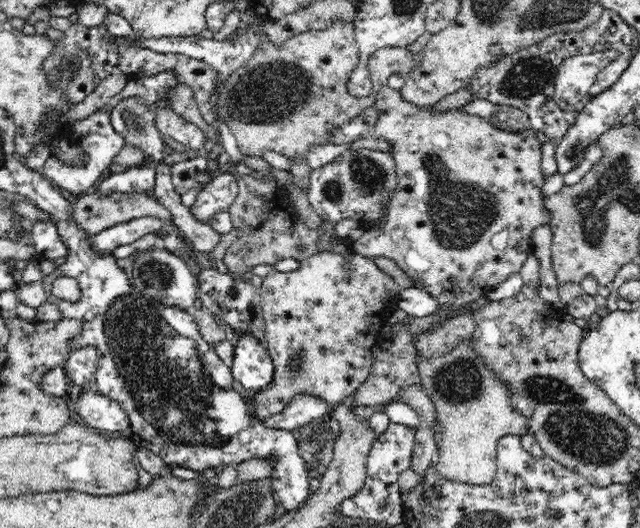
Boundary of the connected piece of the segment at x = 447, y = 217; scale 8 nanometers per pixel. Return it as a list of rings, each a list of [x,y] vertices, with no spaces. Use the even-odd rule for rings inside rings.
[[[388,85],[380,88],[374,107],[378,111],[378,119],[375,123],[375,134],[387,140],[391,144],[391,155],[395,160],[395,174],[398,175],[398,188],[394,190],[392,198],[387,205],[387,219],[383,223],[383,227],[378,230],[367,228],[358,241],[351,242],[353,252],[365,258],[387,258],[394,260],[400,270],[404,271],[412,281],[420,284],[425,292],[432,299],[436,299],[438,305],[452,307],[454,311],[458,311],[463,307],[468,307],[470,303],[476,303],[483,298],[488,291],[506,281],[512,274],[520,272],[528,254],[531,254],[532,243],[531,236],[534,228],[549,224],[551,222],[550,211],[544,211],[542,207],[543,198],[541,194],[544,184],[544,172],[540,167],[542,160],[541,147],[542,144],[536,139],[534,132],[536,130],[531,127],[528,131],[512,132],[502,131],[494,126],[490,126],[486,118],[469,114],[458,107],[440,113],[434,111],[434,107],[416,107],[411,106],[401,97],[399,90],[392,89]]]

